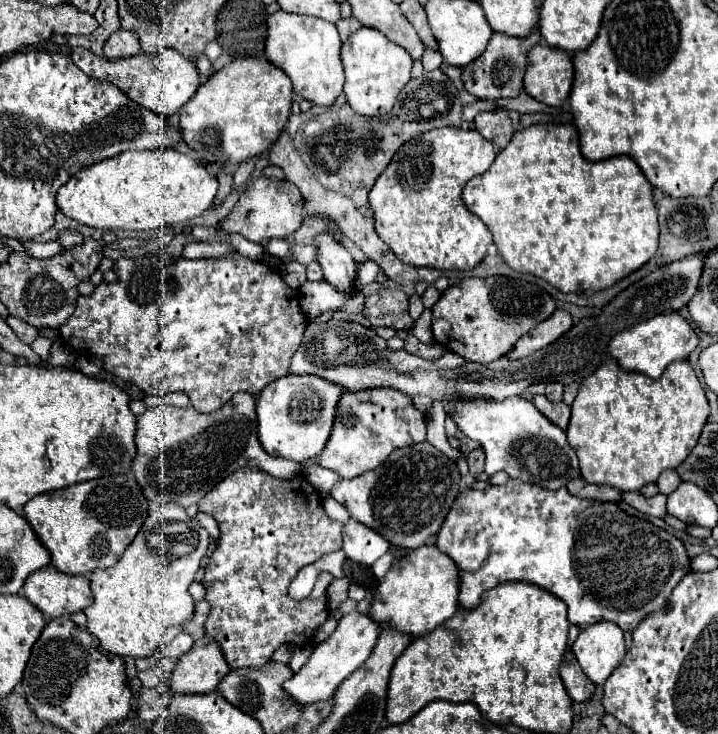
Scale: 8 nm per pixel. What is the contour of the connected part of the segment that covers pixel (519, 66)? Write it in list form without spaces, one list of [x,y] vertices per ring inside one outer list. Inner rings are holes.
[[[534,32],[534,36],[528,36],[526,40],[518,40],[506,34],[492,34],[486,52],[476,58],[472,64],[468,64],[462,70],[462,82],[466,92],[470,92],[476,98],[486,100],[500,100],[500,98],[516,98],[524,90],[524,72],[526,72],[526,54],[532,50],[534,44],[540,42],[540,34]]]

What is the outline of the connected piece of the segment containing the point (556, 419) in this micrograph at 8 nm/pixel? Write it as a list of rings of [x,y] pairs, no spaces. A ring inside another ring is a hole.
[[[532,396],[532,402],[534,406],[552,422],[552,424],[558,424],[562,430],[566,430],[568,426],[568,420],[570,420],[570,406],[564,404],[564,402],[550,402],[546,396]]]

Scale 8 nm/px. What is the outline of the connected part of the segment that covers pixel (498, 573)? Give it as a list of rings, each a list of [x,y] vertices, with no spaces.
[[[510,478],[502,486],[486,486],[484,490],[464,490],[446,524],[436,536],[436,548],[448,554],[460,572],[458,604],[462,608],[476,608],[480,596],[504,582],[530,582],[544,588],[568,606],[568,622],[574,626],[590,626],[596,622],[614,622],[624,632],[632,632],[644,616],[664,608],[672,588],[690,572],[688,554],[682,542],[670,532],[630,516],[616,502],[582,500],[572,496],[566,488],[548,490],[540,484],[528,484]]]

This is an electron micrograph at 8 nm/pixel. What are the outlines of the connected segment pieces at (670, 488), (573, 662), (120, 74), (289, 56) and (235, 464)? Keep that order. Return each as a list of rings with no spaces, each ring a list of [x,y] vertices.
[[[664,470],[662,472],[662,476],[658,478],[658,490],[660,490],[660,494],[670,494],[670,492],[674,492],[676,488],[678,488],[678,484],[680,484],[682,480],[680,480],[680,476],[678,476],[678,472],[676,470]]]
[[[566,650],[562,664],[560,664],[560,676],[564,680],[564,686],[574,702],[586,702],[594,694],[592,680],[582,672],[576,656],[572,650]]]
[[[72,48],[72,60],[88,74],[100,80],[110,80],[128,98],[146,106],[148,110],[154,110],[160,118],[170,118],[174,112],[178,112],[196,94],[200,86],[200,78],[194,62],[188,62],[180,52],[174,52],[168,48],[156,54],[142,52],[138,56],[120,58],[120,60],[100,60],[86,48]]]
[[[278,10],[268,16],[268,36],[266,36],[266,58],[276,68],[284,70],[292,80],[292,88],[304,100],[310,100],[318,106],[332,106],[334,100],[342,94],[344,86],[344,68],[340,60],[342,40],[338,36],[336,24],[318,20],[314,16],[288,14]]]
[[[240,392],[230,400],[230,404],[224,404],[218,412],[212,412],[210,416],[202,416],[194,412],[194,408],[176,408],[176,406],[156,406],[148,408],[144,414],[136,418],[136,456],[132,460],[132,472],[136,482],[140,484],[144,496],[150,502],[174,502],[182,508],[188,508],[196,504],[202,496],[206,496],[220,480],[224,480],[228,474],[232,474],[238,468],[258,468],[264,472],[270,472],[274,478],[280,480],[292,480],[302,472],[302,466],[298,466],[292,460],[270,456],[258,436],[256,436],[256,416],[254,416],[256,400],[254,396]]]

